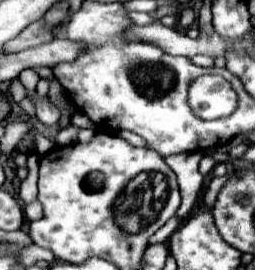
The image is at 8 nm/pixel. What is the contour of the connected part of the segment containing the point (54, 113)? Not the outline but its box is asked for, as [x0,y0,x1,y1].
[28,93,60,125]

